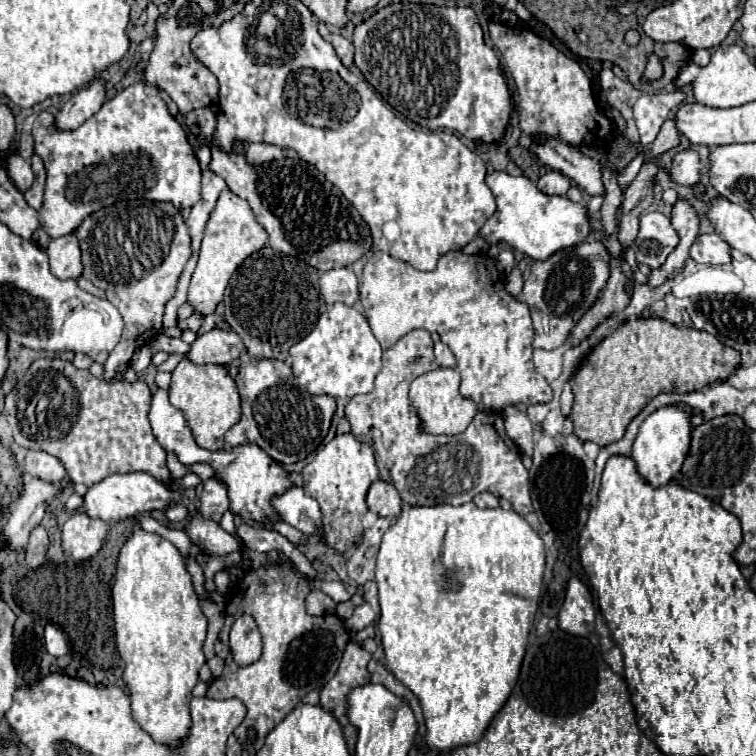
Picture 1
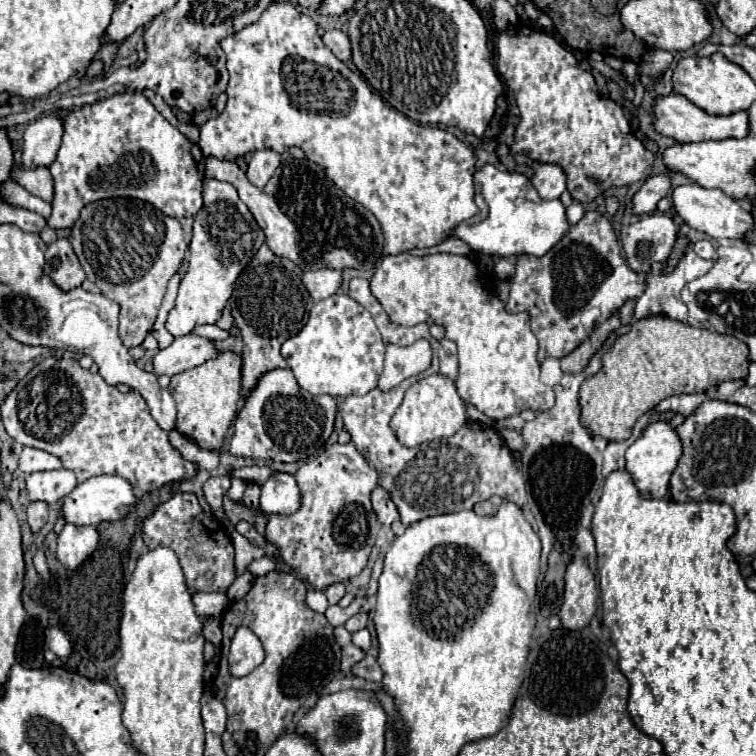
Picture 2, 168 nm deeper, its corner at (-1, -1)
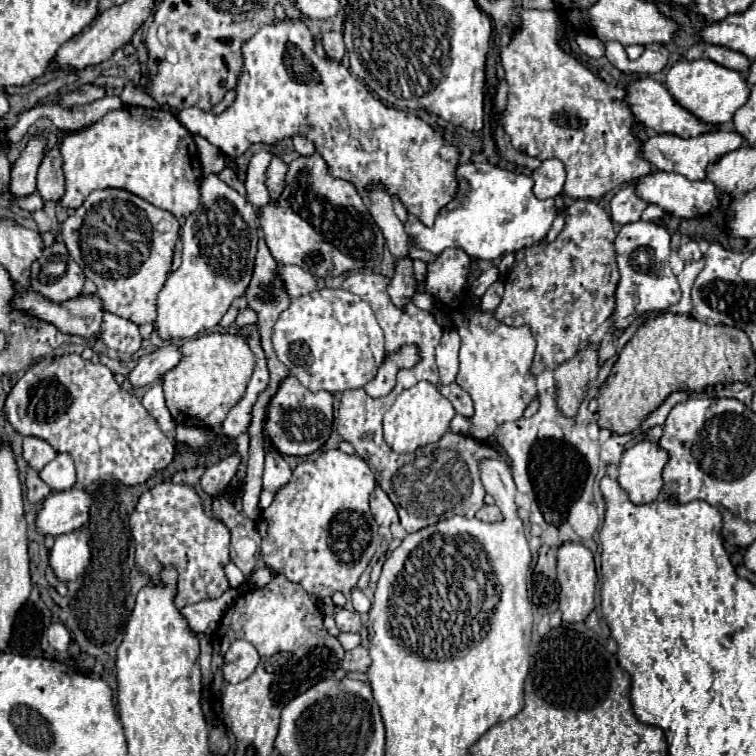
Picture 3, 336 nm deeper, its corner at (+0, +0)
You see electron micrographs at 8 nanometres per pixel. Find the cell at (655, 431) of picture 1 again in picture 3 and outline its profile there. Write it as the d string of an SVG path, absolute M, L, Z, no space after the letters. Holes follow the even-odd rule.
M642 440L622 454L616 480L634 504L648 504L658 498L666 460L668 454L650 440Z

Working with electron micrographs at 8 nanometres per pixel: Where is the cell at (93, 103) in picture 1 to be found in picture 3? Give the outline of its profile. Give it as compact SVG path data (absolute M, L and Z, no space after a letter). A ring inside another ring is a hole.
M32 138L22 156L12 166L12 182L10 182L12 196L22 198L36 192L36 172L42 162L42 152L44 152L44 140Z

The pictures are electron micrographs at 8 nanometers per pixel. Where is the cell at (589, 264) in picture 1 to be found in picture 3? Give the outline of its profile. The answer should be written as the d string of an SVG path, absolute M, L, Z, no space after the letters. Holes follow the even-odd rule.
M576 200L566 208L566 224L554 242L536 244L516 252L516 262L506 276L506 290L494 316L508 326L528 326L536 340L536 354L530 372L538 376L544 370L554 370L570 360L580 344L588 344L592 332L614 312L614 290L618 284L618 266L614 252L614 224L606 210L592 200ZM584 312L592 312L592 320L584 320Z

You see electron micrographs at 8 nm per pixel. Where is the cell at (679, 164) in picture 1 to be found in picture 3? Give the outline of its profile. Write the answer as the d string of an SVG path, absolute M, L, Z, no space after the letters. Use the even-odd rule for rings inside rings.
M626 184L612 198L612 210L610 210L612 222L614 224L630 224L630 222L636 222L636 220L640 220L640 214L642 214L642 210L646 206L648 206L648 202L636 196L634 186L632 184Z

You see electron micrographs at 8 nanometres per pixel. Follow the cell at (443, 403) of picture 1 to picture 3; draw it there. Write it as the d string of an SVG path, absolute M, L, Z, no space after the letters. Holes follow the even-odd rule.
M418 382L416 386L404 390L396 402L392 404L392 408L384 414L384 440L386 444L398 452L398 454L408 454L414 452L420 446L426 446L430 442L440 440L446 430L450 420L454 418L454 408L450 404L450 400L446 400L438 388L430 382Z

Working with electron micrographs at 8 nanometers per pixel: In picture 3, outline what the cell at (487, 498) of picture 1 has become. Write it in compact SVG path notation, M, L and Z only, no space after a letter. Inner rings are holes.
M482 506L482 508L476 512L476 518L482 520L482 522L500 522L500 520L504 520L502 512L500 512L496 506Z

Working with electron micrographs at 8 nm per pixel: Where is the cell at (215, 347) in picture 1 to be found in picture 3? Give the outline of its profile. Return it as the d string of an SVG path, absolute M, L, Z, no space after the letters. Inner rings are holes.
M168 344L166 348L154 350L152 354L144 354L126 378L134 388L144 388L174 368L180 358L182 354L178 352L178 344Z

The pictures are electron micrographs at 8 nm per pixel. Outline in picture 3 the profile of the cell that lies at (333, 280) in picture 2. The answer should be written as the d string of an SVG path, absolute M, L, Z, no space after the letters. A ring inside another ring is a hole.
M278 264L276 276L280 276L280 280L284 280L284 288L290 298L298 298L316 288L316 276L312 276L310 272L304 272L300 266Z

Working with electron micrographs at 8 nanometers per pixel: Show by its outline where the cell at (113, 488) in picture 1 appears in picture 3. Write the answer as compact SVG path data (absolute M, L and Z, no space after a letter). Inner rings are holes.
M84 490L52 492L36 514L36 532L42 536L60 536L82 528L88 520L92 496Z

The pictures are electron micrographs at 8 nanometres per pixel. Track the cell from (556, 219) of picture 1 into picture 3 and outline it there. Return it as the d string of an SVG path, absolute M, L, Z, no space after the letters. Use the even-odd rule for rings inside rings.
M468 162L458 164L456 180L466 182L468 190L454 210L436 216L432 228L408 214L404 230L416 248L434 254L440 254L446 248L462 248L470 258L496 260L506 252L516 252L544 242L552 220L556 218L554 200L538 200L532 192L534 180L530 176L502 170L490 162Z

